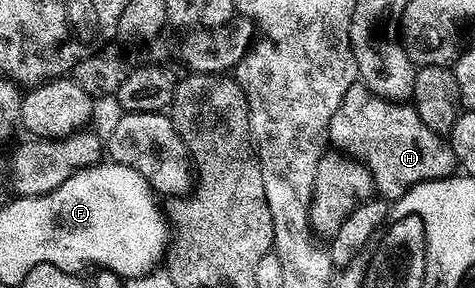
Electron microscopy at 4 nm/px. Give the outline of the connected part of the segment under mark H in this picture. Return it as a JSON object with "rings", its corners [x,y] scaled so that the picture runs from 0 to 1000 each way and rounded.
{"rings":[[[756,278],[728,306],[728,333],[720,333],[720,361],[712,361],[712,389],[691,434],[691,490],[705,517],[768,566],[792,660],[817,694],[846,684],[863,649],[891,632],[949,618],[962,587],[949,490],[897,444],[874,368],[798,340]]]}

